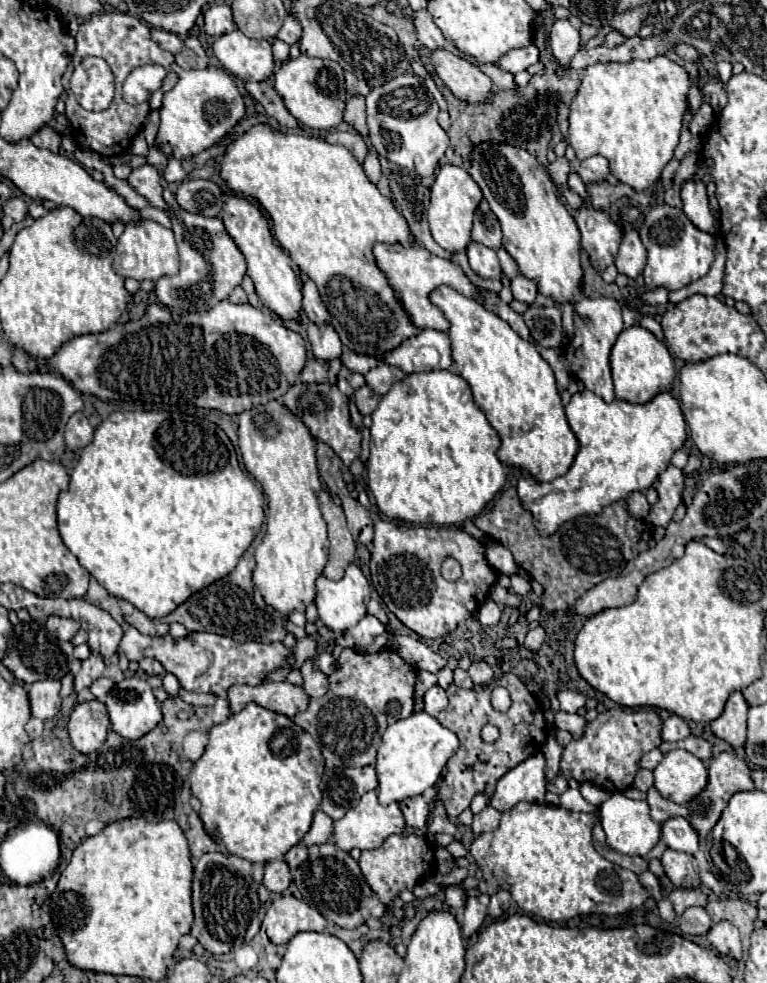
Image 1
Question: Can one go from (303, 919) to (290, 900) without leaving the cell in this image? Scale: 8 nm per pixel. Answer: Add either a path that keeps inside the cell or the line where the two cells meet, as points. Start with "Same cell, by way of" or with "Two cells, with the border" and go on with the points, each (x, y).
Same cell, by way of (301, 908)

